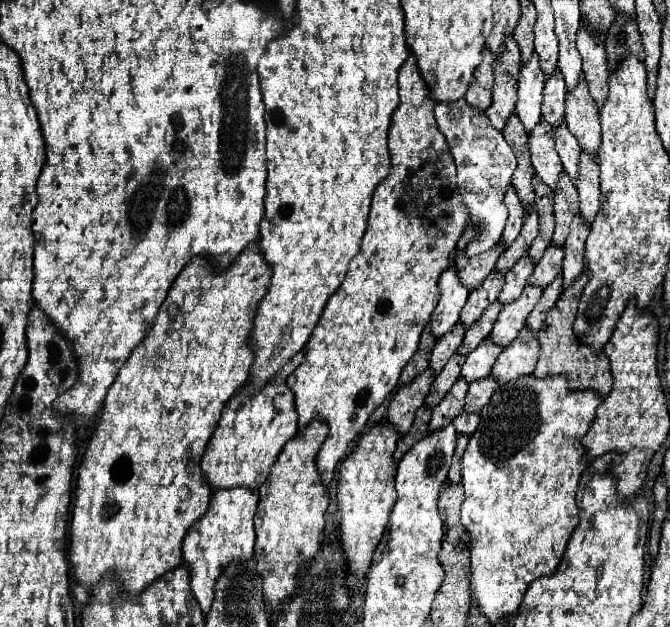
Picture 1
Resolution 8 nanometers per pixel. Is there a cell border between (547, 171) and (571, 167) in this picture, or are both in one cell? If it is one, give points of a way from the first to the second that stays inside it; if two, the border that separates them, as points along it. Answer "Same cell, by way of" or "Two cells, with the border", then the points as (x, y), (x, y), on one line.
Two cells, with the border (554, 127), (553, 138), (555, 139), (555, 148), (559, 153), (564, 169)

